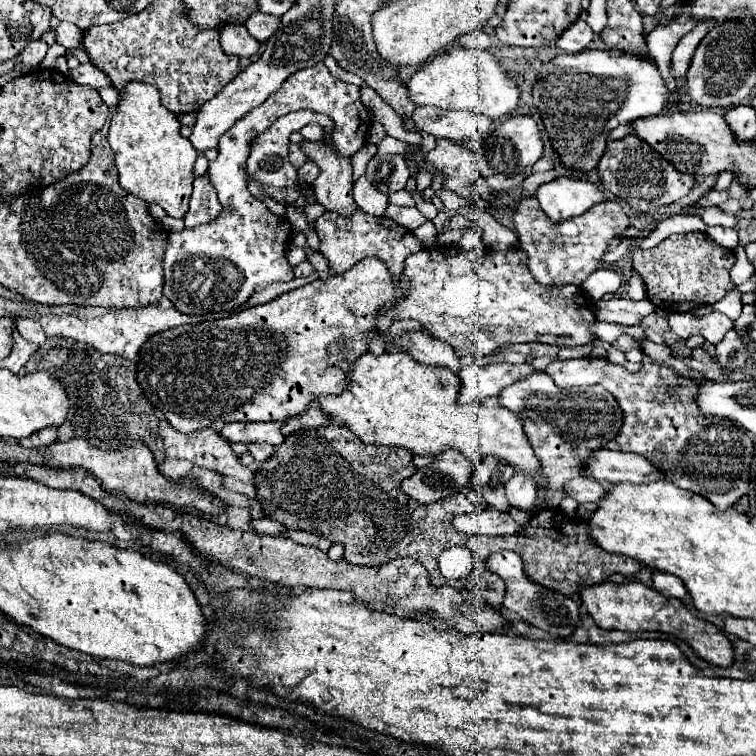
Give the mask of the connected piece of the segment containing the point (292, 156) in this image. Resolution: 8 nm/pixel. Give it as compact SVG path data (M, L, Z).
M291 143L290 144L290 148L289 148L289 160L291 161L292 165L296 169L299 169L306 162L309 161L308 157L301 150L300 146L298 146L298 144L295 144L295 143Z

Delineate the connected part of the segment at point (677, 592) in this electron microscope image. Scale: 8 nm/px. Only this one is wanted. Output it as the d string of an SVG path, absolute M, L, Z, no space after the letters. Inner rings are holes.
M653 571L653 587L663 593L665 597L677 597L683 599L687 595L687 589L683 585L683 581L671 573L661 573L661 571Z

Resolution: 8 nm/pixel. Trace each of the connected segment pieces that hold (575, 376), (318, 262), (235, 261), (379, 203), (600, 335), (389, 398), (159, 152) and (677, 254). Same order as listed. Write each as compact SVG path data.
M583 357L583 359L567 359L567 361L553 361L547 365L545 373L553 377L559 387L589 386L600 384L613 393L623 409L623 427L617 439L607 443L607 449L623 451L623 453L637 453L649 459L657 469L661 469L669 481L677 487L693 491L697 495L707 497L717 509L729 509L735 501L741 499L749 491L749 463L755 453L753 441L747 433L737 429L725 417L703 417L695 403L695 385L691 379L671 371L667 365L659 365L655 361L643 363L637 373L629 373L623 365L615 365L609 359L597 357Z
M305 247L305 253L307 253L307 259L313 263L313 267L315 267L317 271L331 271L327 259L325 259L319 251L311 251L309 247Z
M323 63L293 73L279 91L275 91L265 103L251 109L227 133L223 133L217 145L219 155L209 163L211 183L217 189L223 211L217 219L205 225L173 231L167 237L167 251L163 255L163 295L181 313L209 315L237 311L257 289L275 281L295 279L293 267L287 261L287 243L291 243L295 229L289 219L273 215L265 203L257 201L247 191L245 161L249 157L249 141L271 127L277 117L297 109L313 109L329 115L335 121L333 149L341 157L351 157L367 141L371 115L359 99L359 87L335 79Z
M359 177L353 183L353 199L359 205L359 209L369 215L383 215L389 203L387 195L375 191L375 187L365 177Z
M601 321L601 323L595 323L595 327L591 331L599 341L613 343L613 341L617 341L617 337L623 333L625 327L627 325L623 325L623 323L605 323L605 321Z
M401 351L379 357L365 353L351 369L349 387L341 395L323 395L317 403L365 443L405 447L415 455L439 455L447 449L459 449L471 463L491 455L515 473L533 477L535 483L545 481L521 419L497 405L497 397L489 397L483 403L459 405L459 391L459 377L449 369L423 365Z
M129 83L121 93L121 101L115 109L109 129L109 145L115 153L115 165L119 171L119 183L129 193L141 197L147 203L161 205L171 217L185 217L187 203L193 189L193 163L197 149L191 141L181 137L181 123L177 115L171 115L159 101L159 89L147 83Z
M707 233L671 235L653 249L633 249L631 263L645 281L647 297L663 311L693 311L701 305L717 303L733 289L729 269L735 263L735 255L717 245Z

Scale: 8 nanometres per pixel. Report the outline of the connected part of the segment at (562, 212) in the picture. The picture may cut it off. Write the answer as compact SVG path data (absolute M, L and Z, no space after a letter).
M557 177L549 183L543 183L535 199L551 221L565 221L585 213L589 207L609 199L607 193L599 191L589 181L577 181L569 177Z

